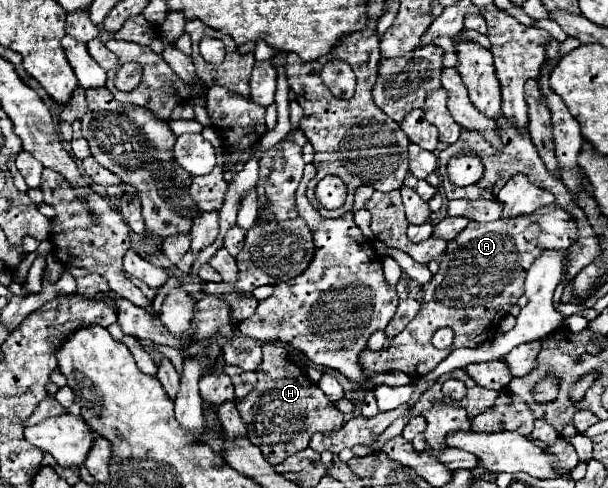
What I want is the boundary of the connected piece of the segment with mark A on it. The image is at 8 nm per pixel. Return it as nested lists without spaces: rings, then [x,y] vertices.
[[[557,204],[541,206],[527,216],[499,218],[489,224],[469,222],[469,226],[449,242],[445,254],[439,258],[439,272],[423,286],[425,298],[417,316],[387,344],[387,348],[363,348],[359,354],[361,368],[365,372],[401,370],[411,378],[429,374],[449,354],[431,344],[431,336],[441,326],[453,328],[455,348],[475,348],[493,338],[501,318],[521,298],[525,274],[535,262],[539,250],[567,250],[573,242],[577,242],[577,220]]]

